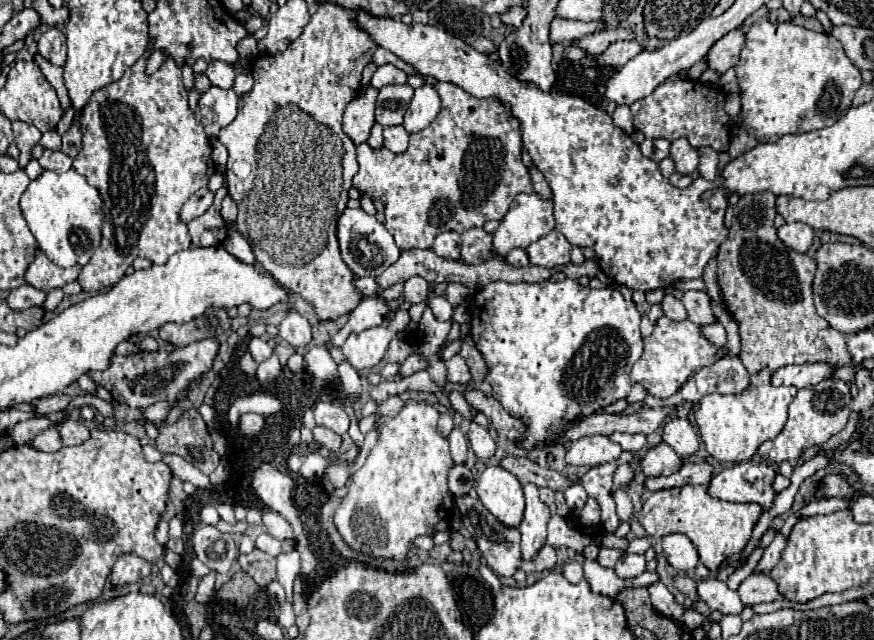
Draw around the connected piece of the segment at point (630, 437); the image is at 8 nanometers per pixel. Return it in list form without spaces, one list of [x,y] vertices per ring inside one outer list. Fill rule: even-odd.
[[[613,432],[611,434],[611,440],[621,444],[623,450],[629,450],[629,452],[635,452],[635,450],[641,450],[645,446],[645,434],[621,434],[621,432]]]

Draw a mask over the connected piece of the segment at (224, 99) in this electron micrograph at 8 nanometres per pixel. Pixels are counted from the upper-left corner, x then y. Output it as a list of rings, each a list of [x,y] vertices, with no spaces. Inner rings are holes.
[[[211,86],[201,94],[197,102],[195,118],[203,124],[209,140],[215,140],[219,130],[233,122],[237,114],[237,100],[239,98],[231,88],[225,90],[219,86]]]

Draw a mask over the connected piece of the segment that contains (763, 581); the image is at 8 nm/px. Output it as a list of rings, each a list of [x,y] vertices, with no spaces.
[[[751,574],[747,580],[741,582],[737,592],[745,606],[759,604],[759,602],[775,602],[781,596],[775,580],[767,574]]]

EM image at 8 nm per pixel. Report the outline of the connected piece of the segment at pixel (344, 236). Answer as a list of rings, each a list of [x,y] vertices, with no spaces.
[[[345,208],[341,212],[341,216],[337,218],[337,240],[339,240],[339,250],[341,250],[343,262],[357,276],[373,276],[375,278],[385,268],[389,268],[401,254],[393,236],[389,234],[389,230],[381,222],[377,222],[375,216],[369,216],[363,208],[357,208],[357,210]]]

